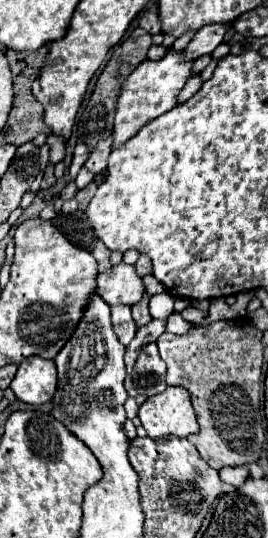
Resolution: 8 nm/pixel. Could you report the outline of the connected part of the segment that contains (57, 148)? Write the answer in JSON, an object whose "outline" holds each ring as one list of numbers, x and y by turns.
{"outline":[[50,134,48,140,46,140,46,144,50,146,50,162,52,162,52,164,62,162,64,156,66,156,66,142,62,140,62,136]]}

